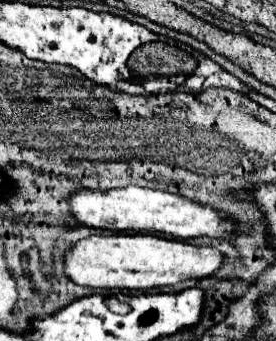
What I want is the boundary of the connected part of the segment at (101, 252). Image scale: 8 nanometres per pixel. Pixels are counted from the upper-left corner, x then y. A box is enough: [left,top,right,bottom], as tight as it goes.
[63,233,223,289]

